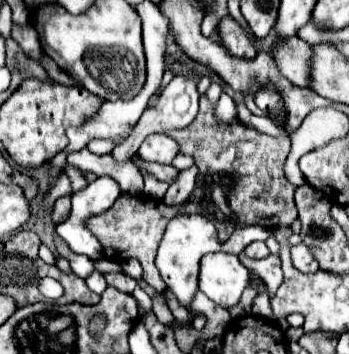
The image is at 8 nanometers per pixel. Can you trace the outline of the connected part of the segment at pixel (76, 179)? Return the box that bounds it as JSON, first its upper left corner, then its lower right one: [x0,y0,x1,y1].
[65,165,87,193]

